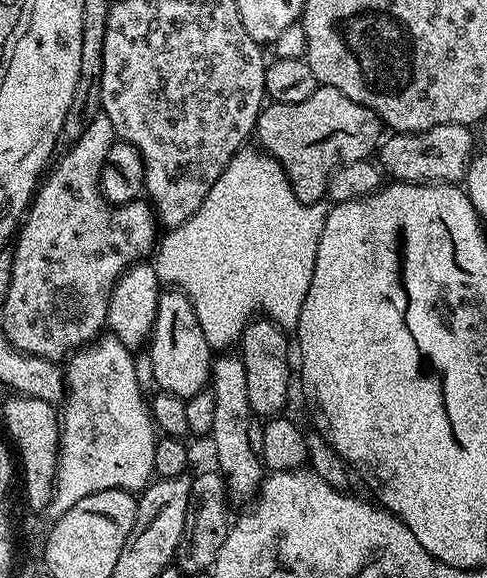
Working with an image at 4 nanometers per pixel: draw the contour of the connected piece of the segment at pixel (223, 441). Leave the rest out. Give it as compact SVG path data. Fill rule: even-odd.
M221 353L214 358L211 389L215 393L215 425L211 440L213 439L213 451L217 454L216 466L225 478L226 492L234 500L252 500L261 490L263 464L259 452L251 449L251 440L247 438L247 421L251 412L247 401L247 369L243 369L240 354Z

